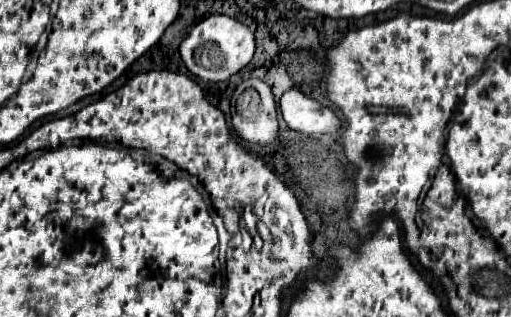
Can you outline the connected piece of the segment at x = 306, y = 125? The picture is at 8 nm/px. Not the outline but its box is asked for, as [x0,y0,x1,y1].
[279,89,341,133]

